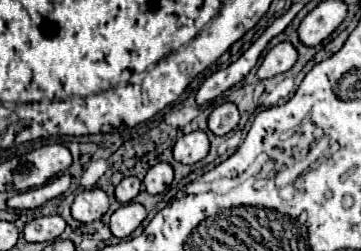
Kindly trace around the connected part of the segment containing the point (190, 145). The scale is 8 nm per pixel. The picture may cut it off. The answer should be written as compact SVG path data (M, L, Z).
M202 130L184 134L174 144L174 160L182 164L200 162L208 154L208 136Z

